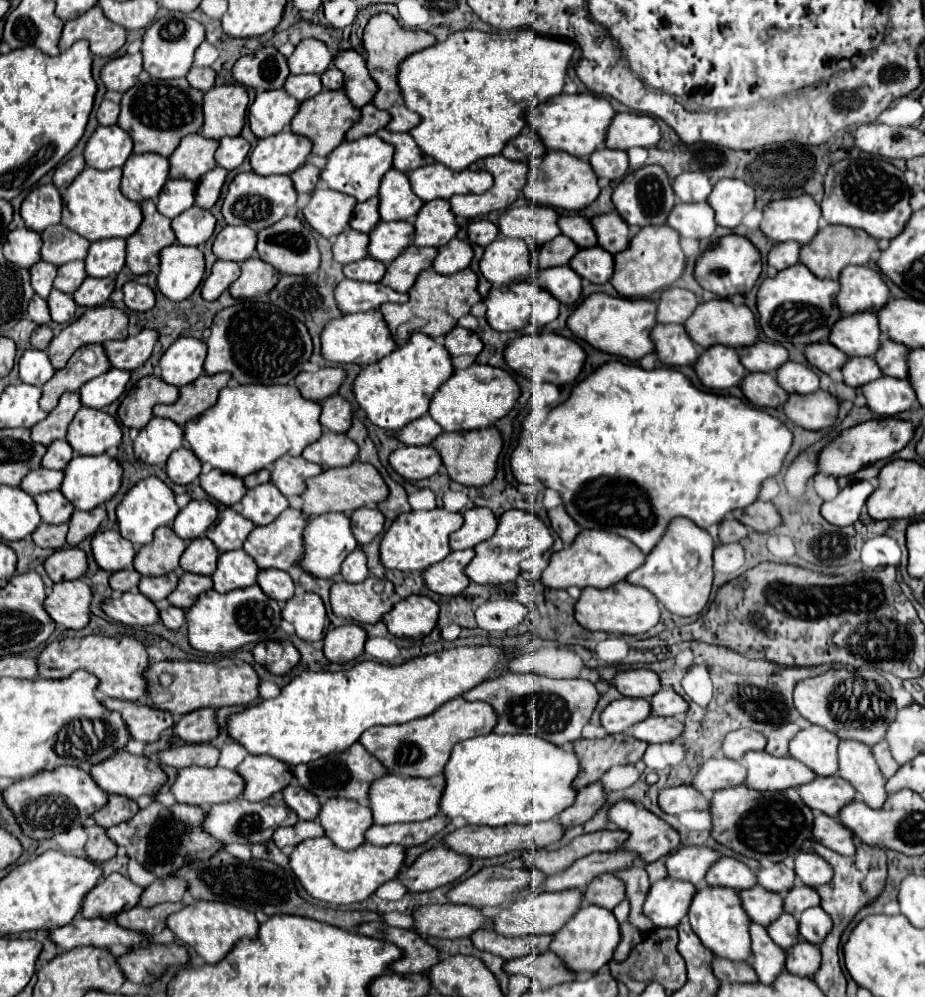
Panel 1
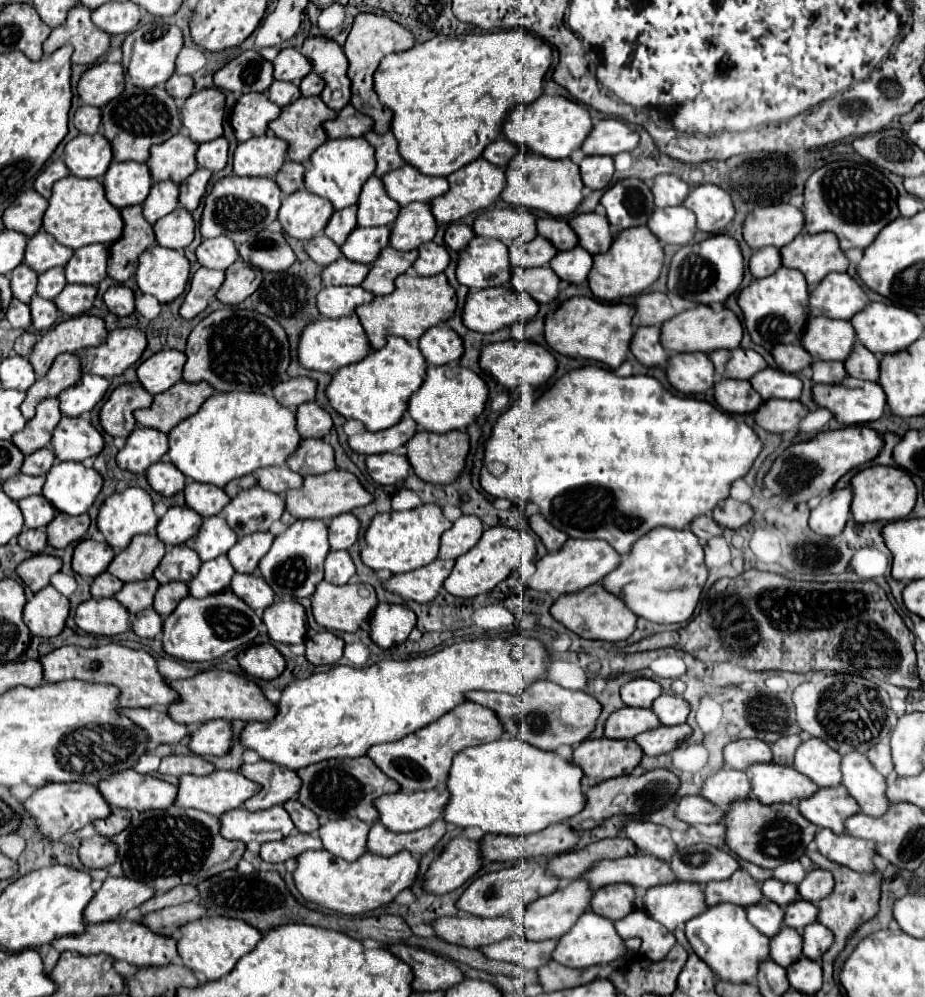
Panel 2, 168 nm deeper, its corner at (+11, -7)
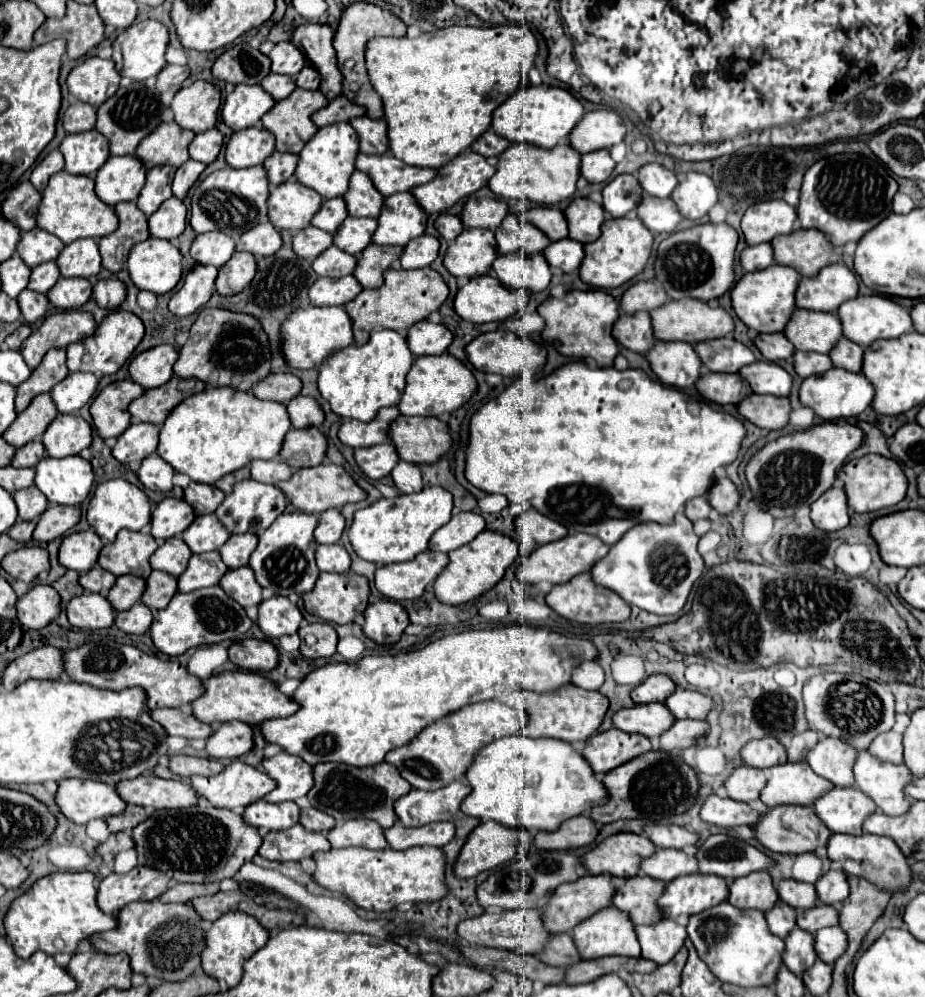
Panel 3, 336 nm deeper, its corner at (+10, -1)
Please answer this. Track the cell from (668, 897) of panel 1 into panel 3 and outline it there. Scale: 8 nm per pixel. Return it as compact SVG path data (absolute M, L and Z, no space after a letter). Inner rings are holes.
M684 875L670 881L660 897L666 917L702 913L728 899L728 881L718 875Z

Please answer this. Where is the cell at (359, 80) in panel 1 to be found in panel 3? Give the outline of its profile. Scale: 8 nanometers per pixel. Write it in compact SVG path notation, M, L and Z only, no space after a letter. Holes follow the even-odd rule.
M304 23L292 33L292 43L302 47L308 63L318 69L322 77L320 91L328 101L342 93L342 77L338 73L332 37L334 31L328 25L320 23Z

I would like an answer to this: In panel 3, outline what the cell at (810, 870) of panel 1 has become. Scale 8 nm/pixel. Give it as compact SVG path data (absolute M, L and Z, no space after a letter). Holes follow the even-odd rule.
M832 867L816 881L816 893L818 893L818 901L826 905L840 905L850 895L846 873L842 873L842 869L838 867Z

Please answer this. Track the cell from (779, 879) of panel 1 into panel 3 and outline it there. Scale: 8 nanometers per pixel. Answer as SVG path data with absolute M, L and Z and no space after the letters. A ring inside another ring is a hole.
M784 879L778 885L778 895L780 895L782 901L786 901L790 907L794 907L798 911L810 909L818 903L816 887L810 885L810 883L796 881L796 879Z

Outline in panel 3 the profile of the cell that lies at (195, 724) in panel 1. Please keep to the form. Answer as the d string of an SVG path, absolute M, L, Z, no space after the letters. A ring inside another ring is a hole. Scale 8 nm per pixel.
M240 721L222 723L210 739L206 751L214 759L234 759L246 755L254 747L254 727Z

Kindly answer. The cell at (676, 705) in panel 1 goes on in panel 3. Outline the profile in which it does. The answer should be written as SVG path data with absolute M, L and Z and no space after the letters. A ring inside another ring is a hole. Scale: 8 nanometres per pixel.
M676 689L674 695L666 699L666 707L672 709L676 719L706 719L714 707L714 701L710 695L698 691Z

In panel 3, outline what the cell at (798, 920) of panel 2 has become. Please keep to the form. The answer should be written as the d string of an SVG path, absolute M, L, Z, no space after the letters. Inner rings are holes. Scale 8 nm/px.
M818 903L814 909L798 911L798 927L812 933L812 935L818 929L832 927L832 925L838 925L838 911L832 905Z

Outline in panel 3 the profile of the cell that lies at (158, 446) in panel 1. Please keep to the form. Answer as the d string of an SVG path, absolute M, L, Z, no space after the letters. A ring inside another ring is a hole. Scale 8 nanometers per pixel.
M132 423L116 441L112 455L124 465L138 465L158 447L158 427L150 423Z

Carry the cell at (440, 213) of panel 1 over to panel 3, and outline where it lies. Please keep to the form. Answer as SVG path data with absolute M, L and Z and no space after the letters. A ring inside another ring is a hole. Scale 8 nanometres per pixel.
M394 193L384 199L378 215L378 229L372 235L376 245L400 245L420 237L426 227L426 213L410 193Z

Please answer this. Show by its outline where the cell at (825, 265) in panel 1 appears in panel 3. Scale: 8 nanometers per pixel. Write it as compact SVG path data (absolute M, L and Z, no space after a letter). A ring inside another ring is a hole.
M798 229L790 235L778 235L770 245L774 249L774 263L794 267L802 277L814 277L822 267L842 259L818 229Z

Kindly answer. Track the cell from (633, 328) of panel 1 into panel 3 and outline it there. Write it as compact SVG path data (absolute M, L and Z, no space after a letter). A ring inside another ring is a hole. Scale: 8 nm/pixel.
M568 291L564 299L548 297L538 305L538 315L544 319L542 341L550 343L558 353L568 357L592 357L600 367L610 367L618 355L618 345L612 339L612 325L618 319L618 301L604 291Z

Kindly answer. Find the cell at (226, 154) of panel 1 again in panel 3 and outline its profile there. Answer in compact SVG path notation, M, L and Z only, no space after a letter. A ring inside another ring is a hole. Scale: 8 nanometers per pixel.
M208 129L194 135L194 141L188 145L190 159L200 163L212 163L222 147L222 133L218 129Z

